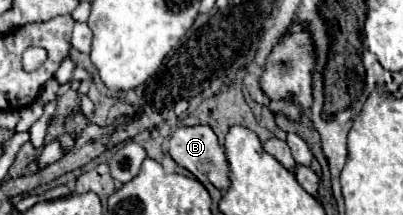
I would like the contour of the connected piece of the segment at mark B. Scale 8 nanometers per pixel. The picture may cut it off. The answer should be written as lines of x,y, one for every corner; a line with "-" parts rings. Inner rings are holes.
208,125
176,129
170,137
170,157
196,179
206,179
216,189
228,189
228,163

